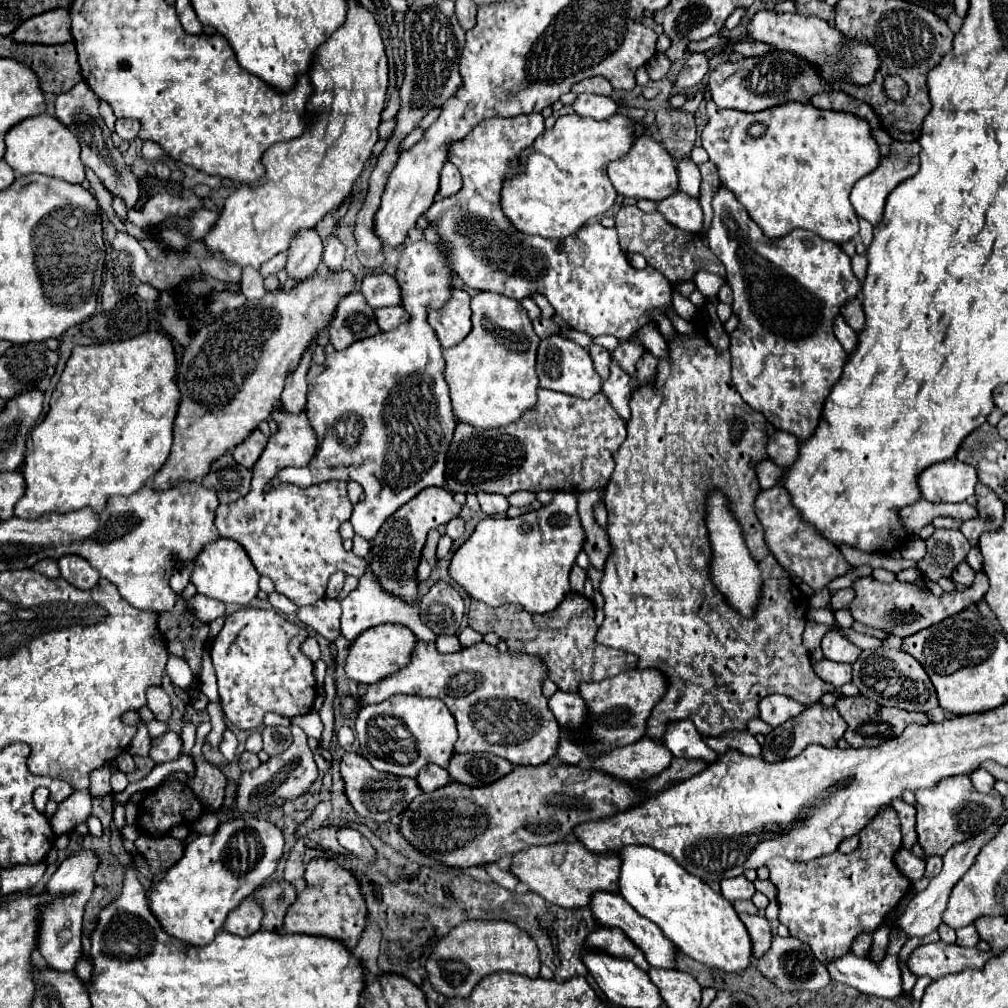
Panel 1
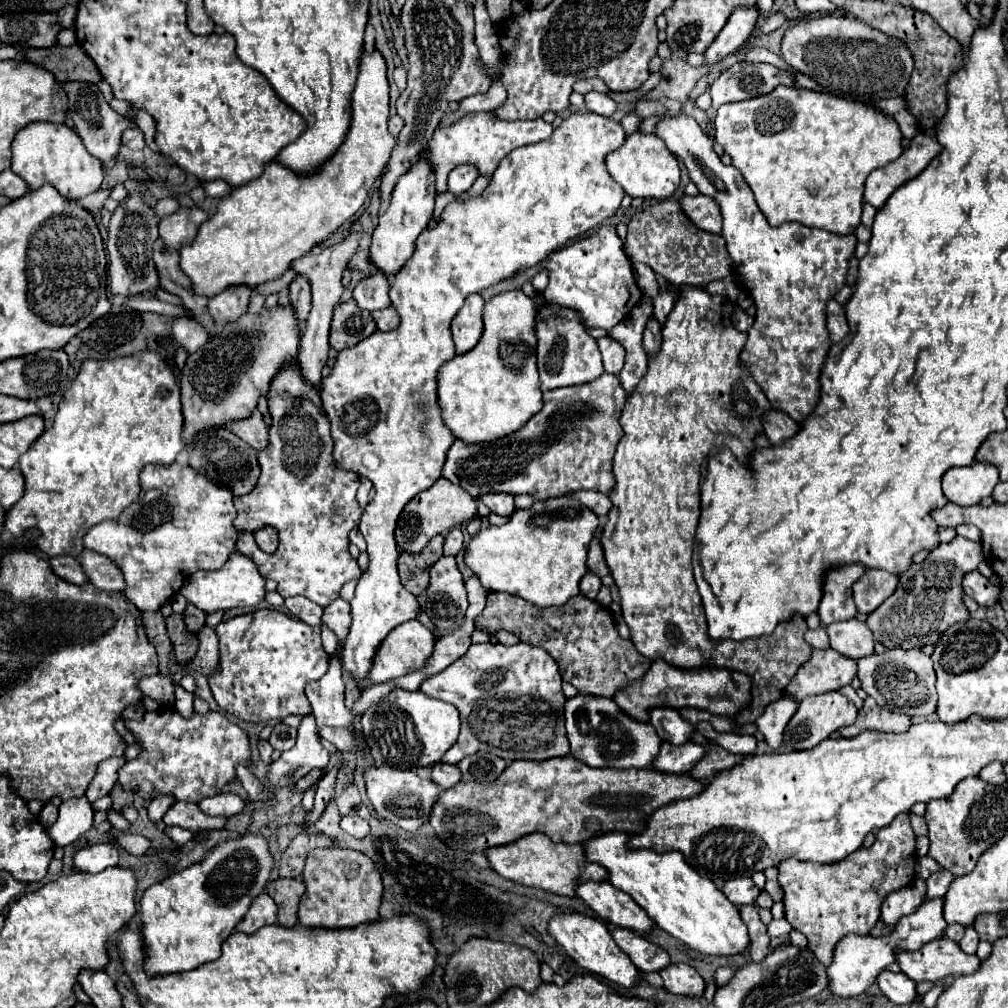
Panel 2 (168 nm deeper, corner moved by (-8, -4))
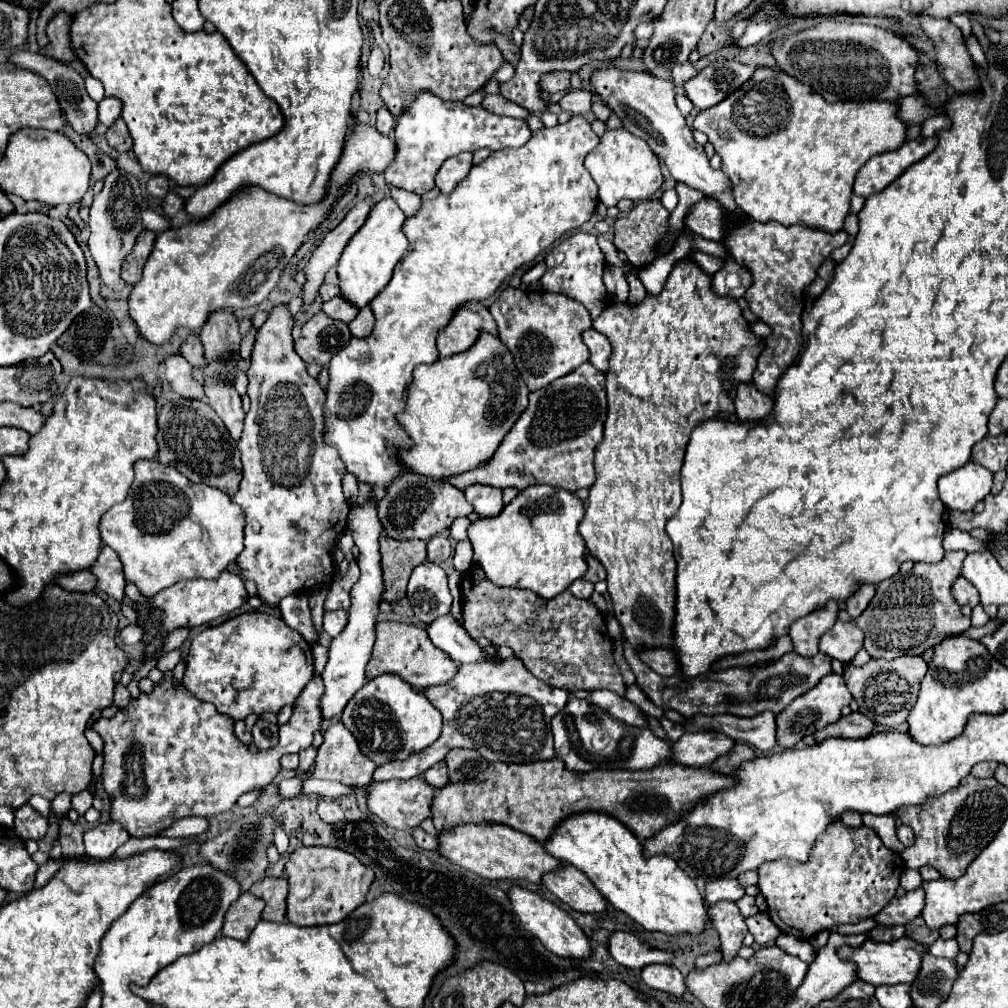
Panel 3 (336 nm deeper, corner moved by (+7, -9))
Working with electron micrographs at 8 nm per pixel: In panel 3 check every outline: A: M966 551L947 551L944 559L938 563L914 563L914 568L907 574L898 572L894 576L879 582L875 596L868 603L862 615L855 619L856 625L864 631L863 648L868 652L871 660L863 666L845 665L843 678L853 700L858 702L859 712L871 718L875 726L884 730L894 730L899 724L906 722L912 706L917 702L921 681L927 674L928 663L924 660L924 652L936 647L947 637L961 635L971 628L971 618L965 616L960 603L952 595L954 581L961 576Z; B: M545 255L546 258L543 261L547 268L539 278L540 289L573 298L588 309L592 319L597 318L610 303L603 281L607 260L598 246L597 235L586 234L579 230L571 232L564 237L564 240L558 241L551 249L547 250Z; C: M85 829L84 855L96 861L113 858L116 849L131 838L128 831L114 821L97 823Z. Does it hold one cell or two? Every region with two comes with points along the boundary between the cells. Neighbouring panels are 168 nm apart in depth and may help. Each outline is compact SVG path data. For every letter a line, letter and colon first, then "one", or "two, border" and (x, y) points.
A: two, border (922, 655), (900, 655), (888, 660), (871, 658)
B: one
C: one

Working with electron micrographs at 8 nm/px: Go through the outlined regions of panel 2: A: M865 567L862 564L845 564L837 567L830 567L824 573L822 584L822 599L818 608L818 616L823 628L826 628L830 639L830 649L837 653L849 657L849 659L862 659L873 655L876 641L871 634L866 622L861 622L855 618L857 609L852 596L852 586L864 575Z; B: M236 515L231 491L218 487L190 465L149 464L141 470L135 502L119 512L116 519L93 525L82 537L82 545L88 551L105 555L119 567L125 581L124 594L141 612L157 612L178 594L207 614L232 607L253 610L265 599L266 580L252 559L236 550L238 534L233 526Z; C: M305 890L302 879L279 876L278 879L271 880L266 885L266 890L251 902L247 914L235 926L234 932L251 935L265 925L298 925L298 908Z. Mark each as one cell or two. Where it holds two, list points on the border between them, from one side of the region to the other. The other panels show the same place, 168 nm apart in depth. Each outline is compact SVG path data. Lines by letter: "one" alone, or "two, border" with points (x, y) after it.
A: two, border (854, 618), (831, 622), (826, 628)
B: two, border (236, 550), (218, 568), (202, 569), (193, 572), (184, 581), (178, 591), (179, 593)
C: two, border (265, 890), (277, 907), (276, 919), (278, 922)

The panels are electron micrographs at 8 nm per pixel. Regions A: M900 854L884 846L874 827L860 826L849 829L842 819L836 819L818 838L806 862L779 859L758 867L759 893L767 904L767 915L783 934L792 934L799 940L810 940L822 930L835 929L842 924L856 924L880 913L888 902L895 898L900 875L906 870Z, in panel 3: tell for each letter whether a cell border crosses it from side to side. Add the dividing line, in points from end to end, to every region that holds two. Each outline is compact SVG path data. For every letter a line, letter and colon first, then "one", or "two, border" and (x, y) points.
A: one

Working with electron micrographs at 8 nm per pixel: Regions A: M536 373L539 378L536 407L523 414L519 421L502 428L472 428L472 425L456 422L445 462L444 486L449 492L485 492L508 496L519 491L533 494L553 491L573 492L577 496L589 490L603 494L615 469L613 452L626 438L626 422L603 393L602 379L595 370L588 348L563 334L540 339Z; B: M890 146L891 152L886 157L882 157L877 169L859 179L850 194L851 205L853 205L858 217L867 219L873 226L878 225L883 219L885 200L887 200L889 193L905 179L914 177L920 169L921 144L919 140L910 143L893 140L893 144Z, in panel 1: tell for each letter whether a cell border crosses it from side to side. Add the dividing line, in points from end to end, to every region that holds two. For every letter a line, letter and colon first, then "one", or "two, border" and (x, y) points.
A: two, border (539, 388), (567, 392), (582, 398), (593, 396), (601, 390)
B: one

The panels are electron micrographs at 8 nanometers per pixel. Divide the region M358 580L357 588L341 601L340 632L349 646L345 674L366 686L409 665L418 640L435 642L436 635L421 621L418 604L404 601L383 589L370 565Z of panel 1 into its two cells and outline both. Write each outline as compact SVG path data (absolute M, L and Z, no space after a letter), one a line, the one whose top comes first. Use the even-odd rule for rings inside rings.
M368 565L361 577L358 577L359 584L356 589L353 589L349 595L341 601L342 615L340 618L341 636L346 640L348 646L354 644L364 632L382 623L398 623L405 625L411 629L418 640L434 641L436 635L431 632L428 625L425 625L419 615L419 607L417 603L404 601L401 597L396 597L395 594L389 593L381 586L378 577L376 577L373 568Z
M382 623L369 629L349 646L344 671L349 679L366 686L386 679L388 675L400 671L411 662L411 656L418 639L415 633L398 623Z

